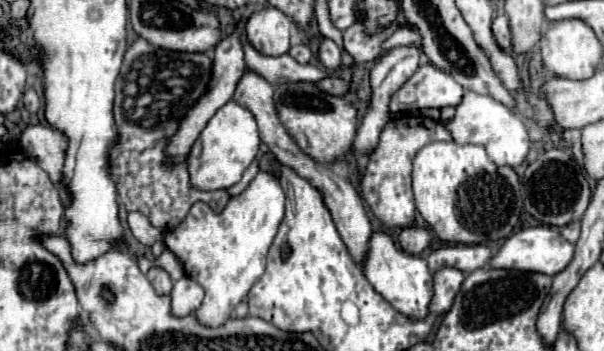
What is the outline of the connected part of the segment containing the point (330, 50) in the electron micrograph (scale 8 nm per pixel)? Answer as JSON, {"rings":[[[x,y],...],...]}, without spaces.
{"rings":[[[322,39],[318,47],[318,57],[328,69],[336,69],[340,65],[340,51],[332,39]]]}

